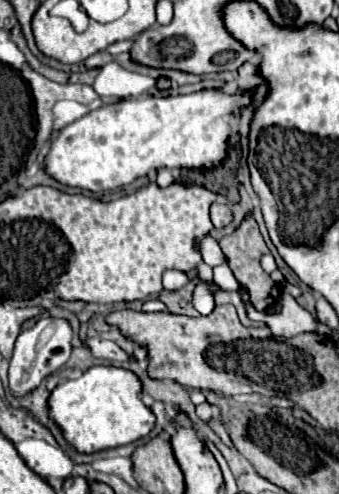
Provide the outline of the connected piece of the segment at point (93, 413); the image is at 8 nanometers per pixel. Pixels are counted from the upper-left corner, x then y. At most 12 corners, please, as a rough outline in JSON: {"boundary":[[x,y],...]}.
{"boundary":[[92,366],[58,384],[50,416],[78,452],[156,426],[142,380]]}

